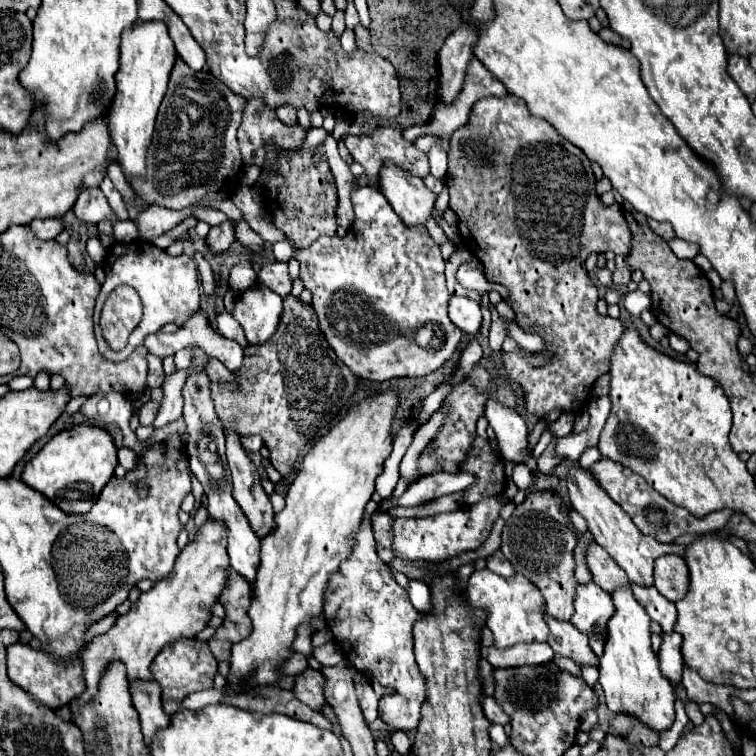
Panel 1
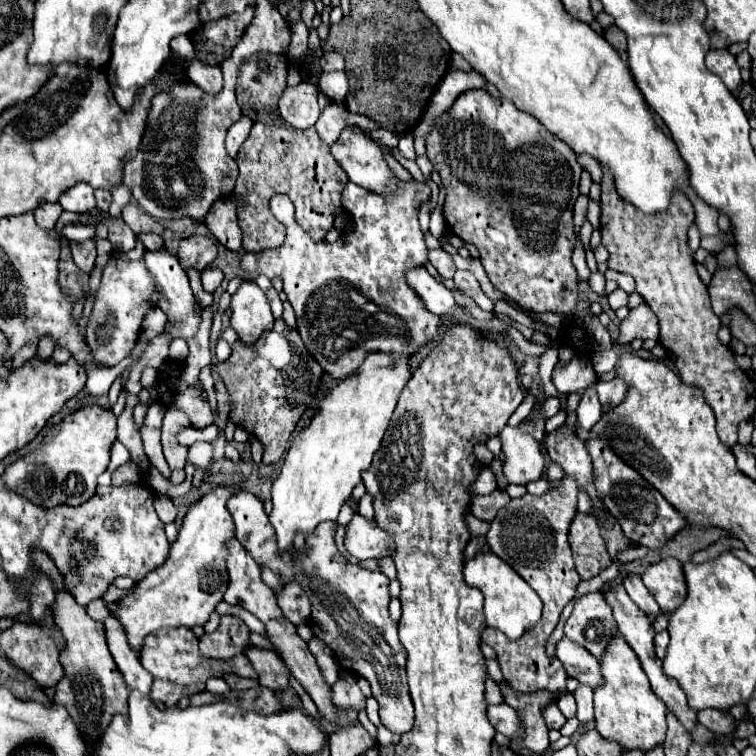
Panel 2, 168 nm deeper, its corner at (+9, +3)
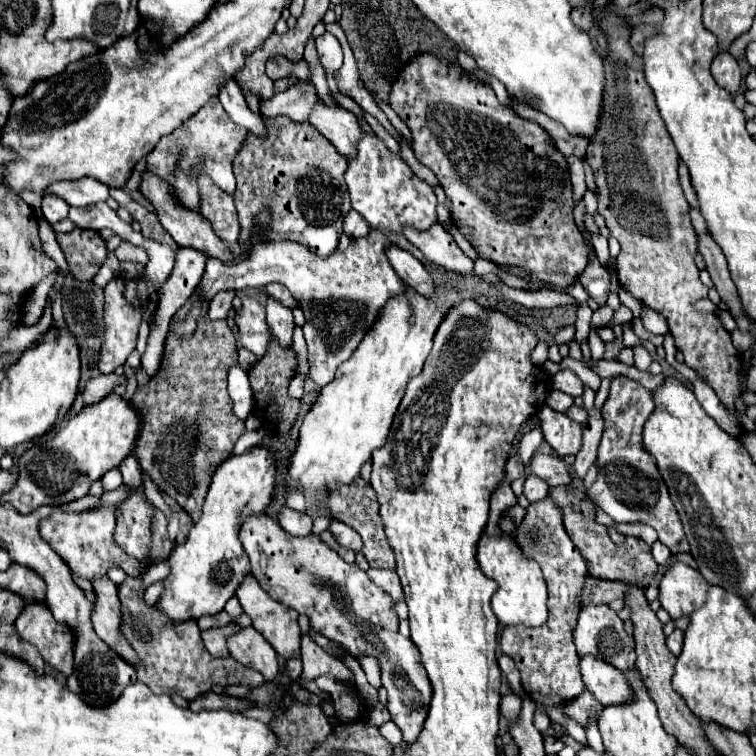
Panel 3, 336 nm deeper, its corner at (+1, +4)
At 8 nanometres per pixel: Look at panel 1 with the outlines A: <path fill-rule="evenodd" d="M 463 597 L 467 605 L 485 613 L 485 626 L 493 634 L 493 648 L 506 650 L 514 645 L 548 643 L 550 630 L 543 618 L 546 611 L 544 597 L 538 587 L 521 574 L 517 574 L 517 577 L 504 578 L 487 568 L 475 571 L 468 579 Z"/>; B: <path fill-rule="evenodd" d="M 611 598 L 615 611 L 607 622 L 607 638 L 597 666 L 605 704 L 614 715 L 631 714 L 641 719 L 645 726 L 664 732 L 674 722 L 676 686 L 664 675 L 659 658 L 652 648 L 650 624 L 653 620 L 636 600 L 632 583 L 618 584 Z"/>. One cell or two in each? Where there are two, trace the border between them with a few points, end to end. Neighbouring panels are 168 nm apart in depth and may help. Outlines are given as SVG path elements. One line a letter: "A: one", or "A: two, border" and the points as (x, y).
A: one
B: one

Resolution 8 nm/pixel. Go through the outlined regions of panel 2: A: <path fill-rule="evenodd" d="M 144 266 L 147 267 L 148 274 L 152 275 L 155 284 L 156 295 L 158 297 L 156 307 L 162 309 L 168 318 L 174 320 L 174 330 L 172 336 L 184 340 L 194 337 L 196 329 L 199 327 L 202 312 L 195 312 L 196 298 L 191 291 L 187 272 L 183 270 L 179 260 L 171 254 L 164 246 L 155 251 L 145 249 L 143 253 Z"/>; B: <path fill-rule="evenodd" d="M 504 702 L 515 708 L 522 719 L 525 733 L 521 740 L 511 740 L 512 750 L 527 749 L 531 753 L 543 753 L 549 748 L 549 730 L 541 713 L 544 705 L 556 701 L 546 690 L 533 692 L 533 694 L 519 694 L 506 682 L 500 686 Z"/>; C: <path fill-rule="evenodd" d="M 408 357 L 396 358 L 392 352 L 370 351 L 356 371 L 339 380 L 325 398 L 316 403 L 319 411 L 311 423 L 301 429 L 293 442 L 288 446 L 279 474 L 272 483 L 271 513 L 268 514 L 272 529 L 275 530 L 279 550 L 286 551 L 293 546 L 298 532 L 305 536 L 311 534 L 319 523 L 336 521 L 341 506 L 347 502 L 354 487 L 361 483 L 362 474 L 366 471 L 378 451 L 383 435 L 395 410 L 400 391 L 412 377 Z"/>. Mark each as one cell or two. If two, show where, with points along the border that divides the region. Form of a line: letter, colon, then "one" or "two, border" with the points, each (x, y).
A: one
B: one
C: one

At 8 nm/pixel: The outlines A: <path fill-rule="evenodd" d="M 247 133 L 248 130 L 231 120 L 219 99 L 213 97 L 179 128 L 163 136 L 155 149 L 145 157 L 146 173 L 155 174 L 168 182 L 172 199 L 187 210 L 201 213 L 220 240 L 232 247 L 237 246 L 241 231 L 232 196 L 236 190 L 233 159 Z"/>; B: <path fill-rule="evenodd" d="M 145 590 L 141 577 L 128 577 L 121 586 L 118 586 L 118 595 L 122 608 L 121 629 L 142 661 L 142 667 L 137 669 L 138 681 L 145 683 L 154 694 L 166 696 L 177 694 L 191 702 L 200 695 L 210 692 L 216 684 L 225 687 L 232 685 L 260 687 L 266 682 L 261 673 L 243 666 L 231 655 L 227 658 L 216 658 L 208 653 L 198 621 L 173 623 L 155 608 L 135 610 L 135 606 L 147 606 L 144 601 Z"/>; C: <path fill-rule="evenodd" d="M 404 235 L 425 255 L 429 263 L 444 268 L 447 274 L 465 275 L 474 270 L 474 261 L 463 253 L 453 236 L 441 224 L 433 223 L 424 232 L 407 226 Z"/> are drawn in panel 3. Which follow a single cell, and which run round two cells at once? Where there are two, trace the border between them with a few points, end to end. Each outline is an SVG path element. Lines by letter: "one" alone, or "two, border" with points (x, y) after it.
A: two, border (231, 195), (215, 186), (202, 172), (197, 177), (200, 212)
B: one
C: one

